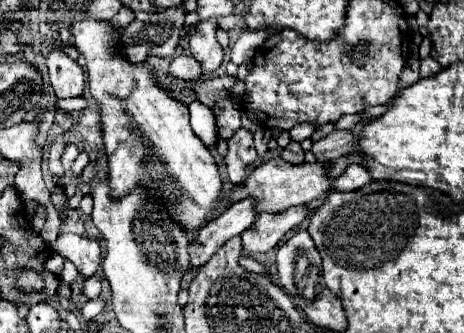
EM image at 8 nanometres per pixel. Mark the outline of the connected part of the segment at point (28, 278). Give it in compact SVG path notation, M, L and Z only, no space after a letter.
M24 268L18 278L16 278L16 288L24 294L34 294L34 292L40 292L44 286L42 286L42 276L38 276L38 272L32 268Z

